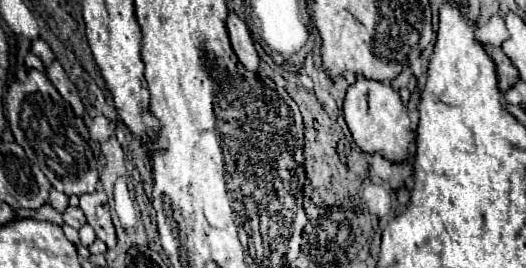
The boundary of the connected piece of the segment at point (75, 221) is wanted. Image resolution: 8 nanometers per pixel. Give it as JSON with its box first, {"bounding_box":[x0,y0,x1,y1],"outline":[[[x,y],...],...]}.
{"bounding_box":[63,206,87,230],"outline":[[[71,206],[63,212],[63,220],[65,220],[65,224],[69,224],[69,226],[73,226],[77,230],[87,224],[87,218],[85,218],[83,210],[81,208],[71,208]]]}

